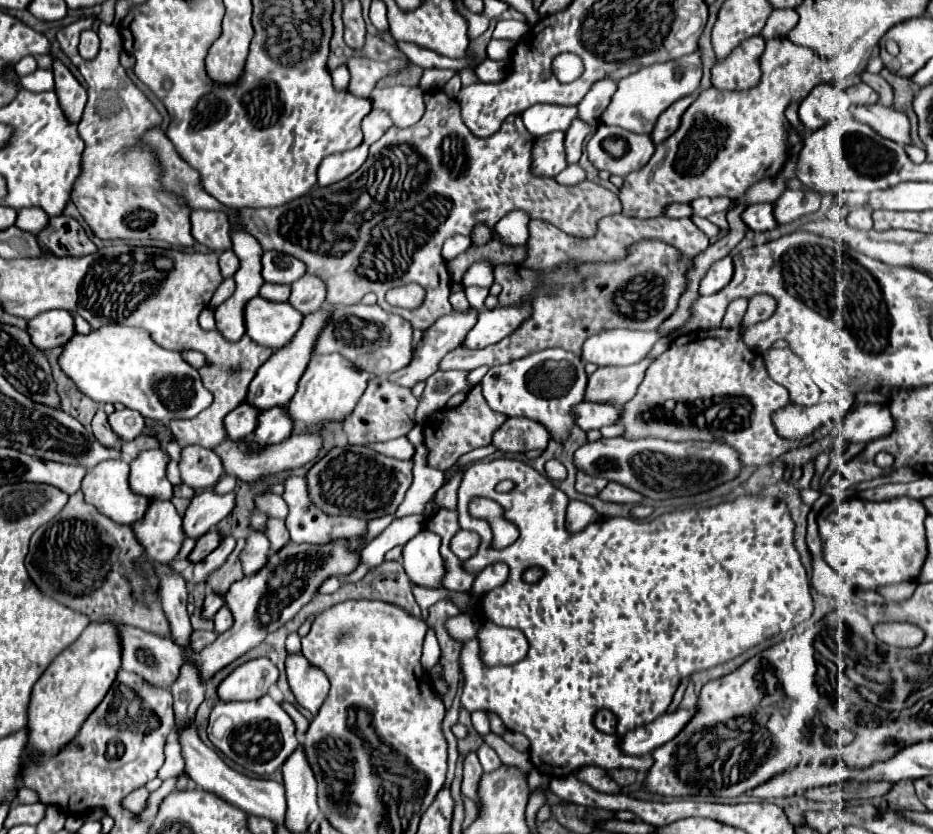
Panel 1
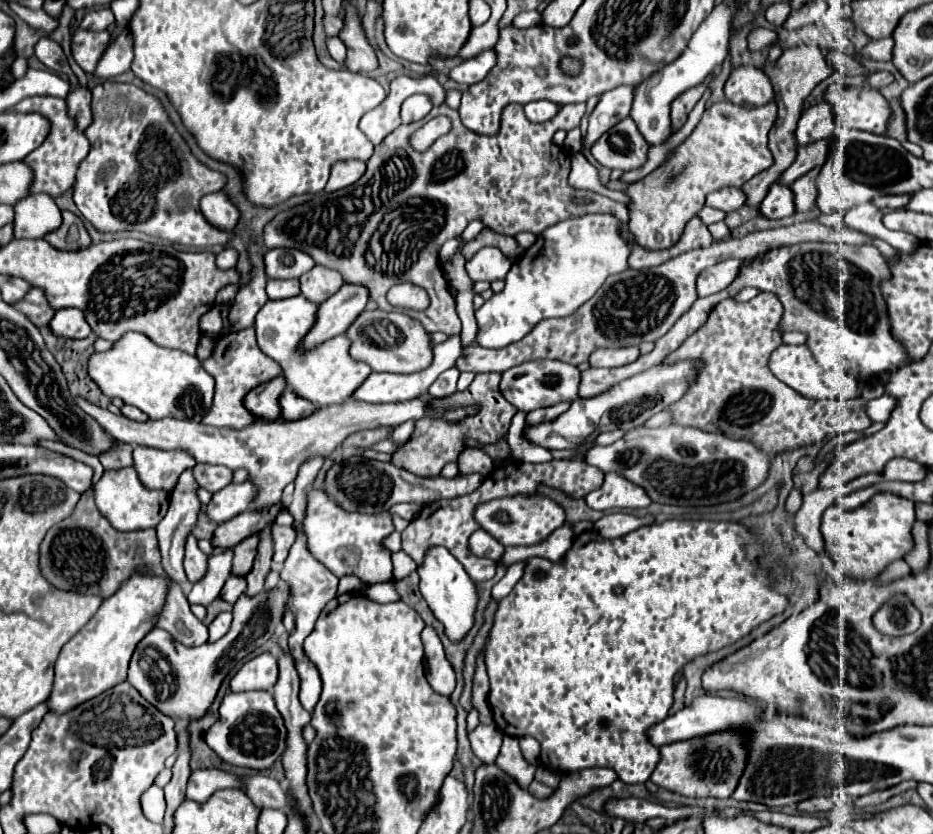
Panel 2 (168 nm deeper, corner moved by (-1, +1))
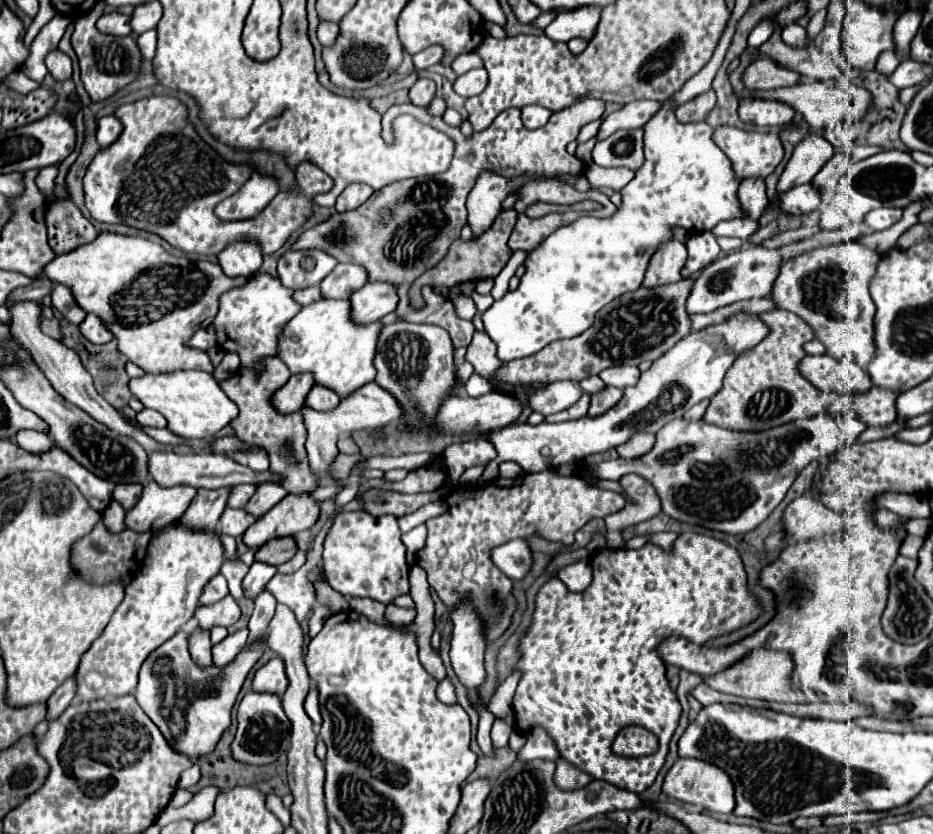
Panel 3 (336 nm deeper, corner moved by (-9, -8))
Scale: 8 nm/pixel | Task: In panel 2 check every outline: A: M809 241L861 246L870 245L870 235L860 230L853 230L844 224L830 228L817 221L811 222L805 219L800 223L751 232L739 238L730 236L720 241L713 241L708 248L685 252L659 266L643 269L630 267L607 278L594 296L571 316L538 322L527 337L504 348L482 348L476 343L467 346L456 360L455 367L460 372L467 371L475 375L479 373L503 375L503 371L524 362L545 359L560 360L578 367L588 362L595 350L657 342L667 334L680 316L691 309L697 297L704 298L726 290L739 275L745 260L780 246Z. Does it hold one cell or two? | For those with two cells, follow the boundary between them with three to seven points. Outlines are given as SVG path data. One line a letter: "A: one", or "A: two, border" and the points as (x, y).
A: two, border (742, 262), (736, 257), (729, 257), (706, 267), (695, 281), (698, 296)

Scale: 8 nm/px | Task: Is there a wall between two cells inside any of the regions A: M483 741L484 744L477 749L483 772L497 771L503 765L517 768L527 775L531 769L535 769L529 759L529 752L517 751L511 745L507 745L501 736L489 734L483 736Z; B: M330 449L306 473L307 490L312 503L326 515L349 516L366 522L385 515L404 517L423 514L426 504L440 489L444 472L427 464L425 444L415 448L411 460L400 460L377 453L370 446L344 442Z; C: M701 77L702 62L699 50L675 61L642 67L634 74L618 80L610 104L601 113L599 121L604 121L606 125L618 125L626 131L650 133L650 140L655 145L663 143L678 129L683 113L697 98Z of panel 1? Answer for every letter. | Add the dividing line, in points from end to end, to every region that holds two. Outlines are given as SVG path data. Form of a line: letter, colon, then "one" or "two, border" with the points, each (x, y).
A: two, border (484, 744), (486, 743), (504, 764)
B: two, border (411, 460), (412, 479), (404, 498), (395, 511), (395, 515)
C: two, border (696, 93), (688, 94), (670, 104), (657, 117), (650, 133)

